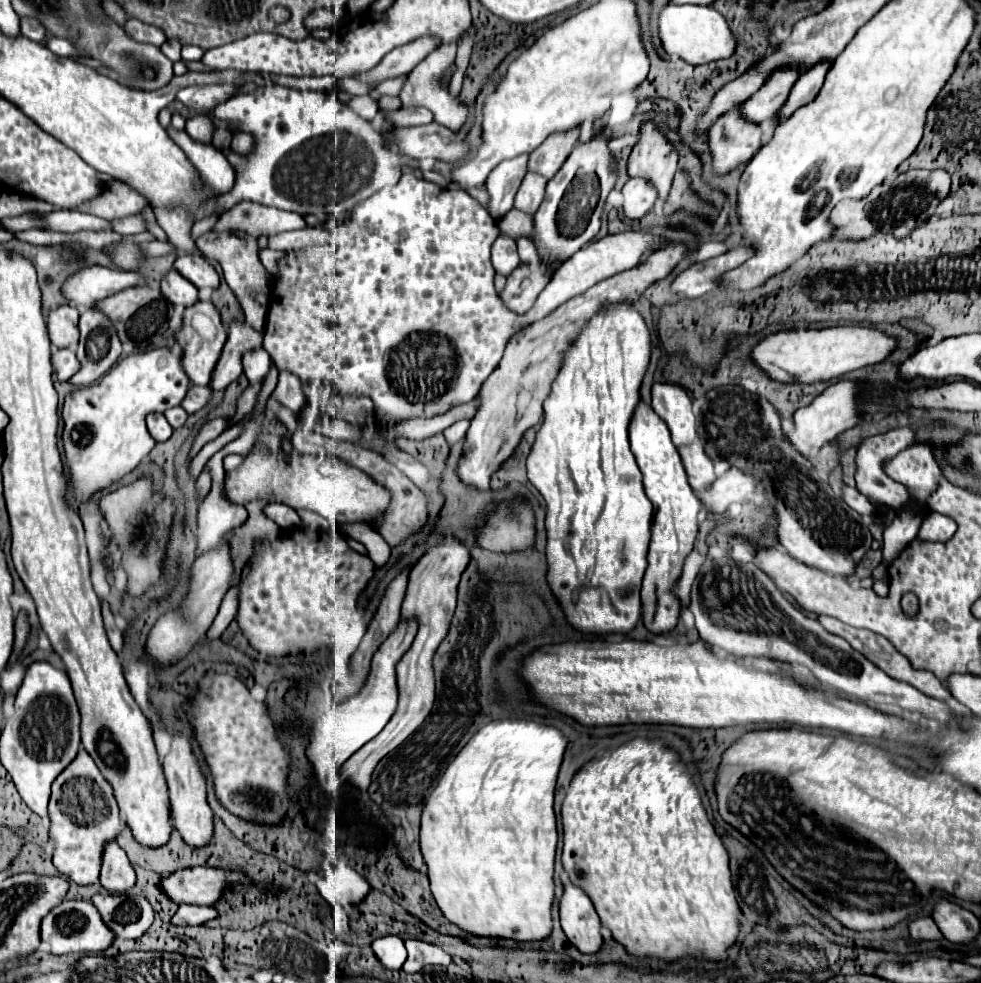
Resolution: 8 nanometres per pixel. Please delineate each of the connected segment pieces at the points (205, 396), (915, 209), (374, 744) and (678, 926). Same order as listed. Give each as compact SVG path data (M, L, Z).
M190 385L190 389L188 389L186 397L182 399L182 403L180 403L180 405L182 405L182 409L184 409L184 411L188 411L188 413L196 413L198 409L202 409L202 407L208 403L210 395L212 395L212 389Z
M912 169L904 175L894 177L872 189L864 199L846 199L838 203L828 221L834 227L832 239L838 241L862 241L870 239L876 233L892 235L894 239L906 239L914 229L922 227L924 219L918 219L926 213L928 207L936 207L950 193L950 175L944 169Z
M446 539L438 547L430 549L410 571L408 589L406 589L406 597L402 601L400 617L402 619L416 619L418 633L416 633L410 649L402 655L402 659L396 665L396 669L398 669L398 673L396 673L396 681L398 681L396 713L392 715L388 725L374 739L370 739L364 747L360 747L342 767L342 777L350 785L358 787L360 791L368 791L370 777L372 777L372 771L378 765L378 761L384 755L388 755L390 751L394 751L398 745L402 745L414 733L414 729L418 729L422 725L422 721L432 711L432 705L434 705L432 661L438 645L444 641L444 637L450 631L450 621L452 621L452 615L456 609L456 587L458 587L460 575L466 569L468 561L470 561L468 549L456 539Z
M634 739L630 743L624 743L616 749L606 751L598 759L586 763L570 783L570 789L568 789L564 805L562 805L562 823L564 823L564 851L562 851L564 871L568 873L570 881L590 897L600 921L608 927L612 937L620 945L624 945L624 949L630 955L640 957L640 959L644 959L644 957L660 959L664 963L672 963L682 957L708 959L708 961L726 961L728 959L728 949L738 941L738 933L740 933L740 921L738 921L740 905L736 901L736 893L734 893L734 885L732 885L728 853L702 807L700 795L698 795L686 767L680 763L680 757L674 751L666 749L660 741Z

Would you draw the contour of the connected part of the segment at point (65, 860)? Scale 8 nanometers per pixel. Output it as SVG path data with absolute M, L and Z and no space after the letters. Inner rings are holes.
M80 749L76 759L54 779L52 783L52 797L50 797L50 837L56 841L56 851L54 851L54 865L56 869L70 881L78 885L90 885L98 883L98 873L100 873L100 861L102 861L102 849L106 841L114 839L120 827L120 815L118 815L118 805L114 801L110 785L106 785L106 779L100 775L96 763L92 757ZM72 779L84 779L84 787L64 787Z

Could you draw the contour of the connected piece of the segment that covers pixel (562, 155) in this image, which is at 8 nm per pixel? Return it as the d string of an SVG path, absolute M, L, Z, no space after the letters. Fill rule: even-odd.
M580 127L552 133L538 149L530 153L528 171L542 173L546 179L552 179L558 173L558 169L564 165L568 155L572 153L578 135L580 135Z

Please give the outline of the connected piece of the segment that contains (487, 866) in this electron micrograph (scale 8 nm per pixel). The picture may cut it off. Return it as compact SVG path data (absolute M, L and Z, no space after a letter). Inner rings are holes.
M494 721L484 725L458 753L458 757L448 765L444 775L438 779L434 793L428 797L422 809L422 827L420 827L420 849L424 863L428 867L428 879L432 887L432 895L444 913L444 917L474 937L490 937L490 939L512 939L516 943L534 943L548 939L552 933L552 903L554 903L554 857L558 845L558 829L556 829L556 813L554 813L554 787L558 769L562 763L562 755L566 749L566 739L560 731L548 725L538 725L530 721Z

